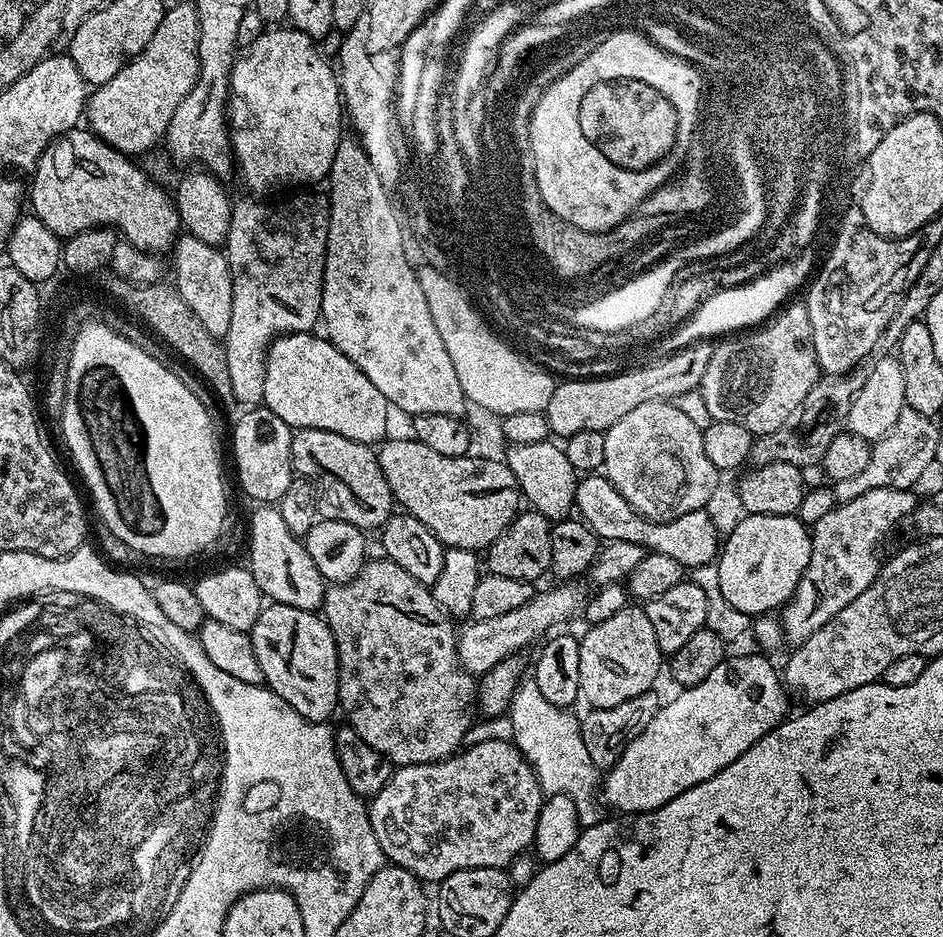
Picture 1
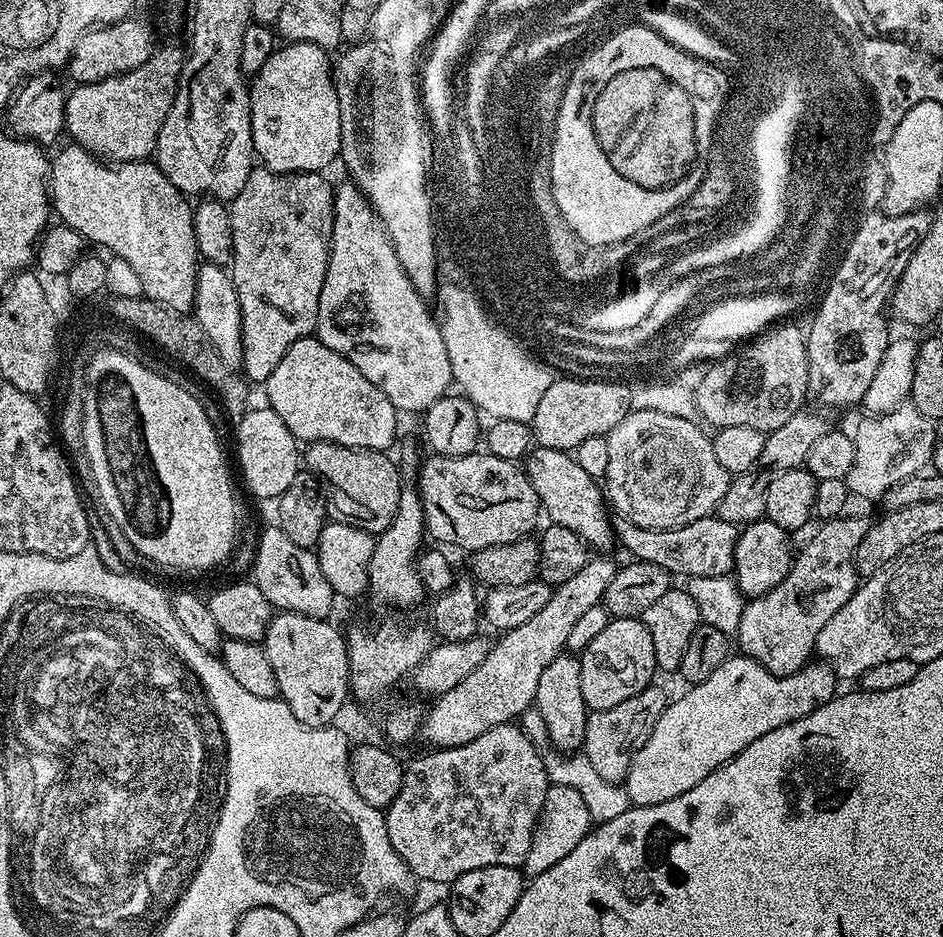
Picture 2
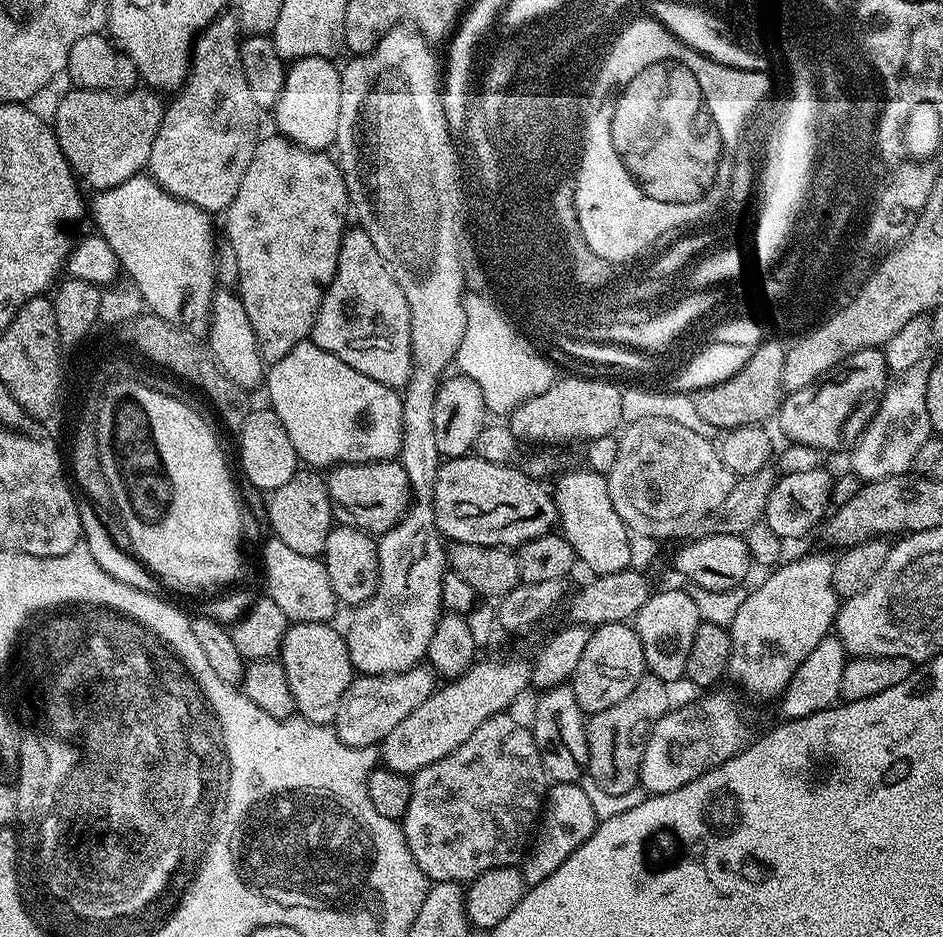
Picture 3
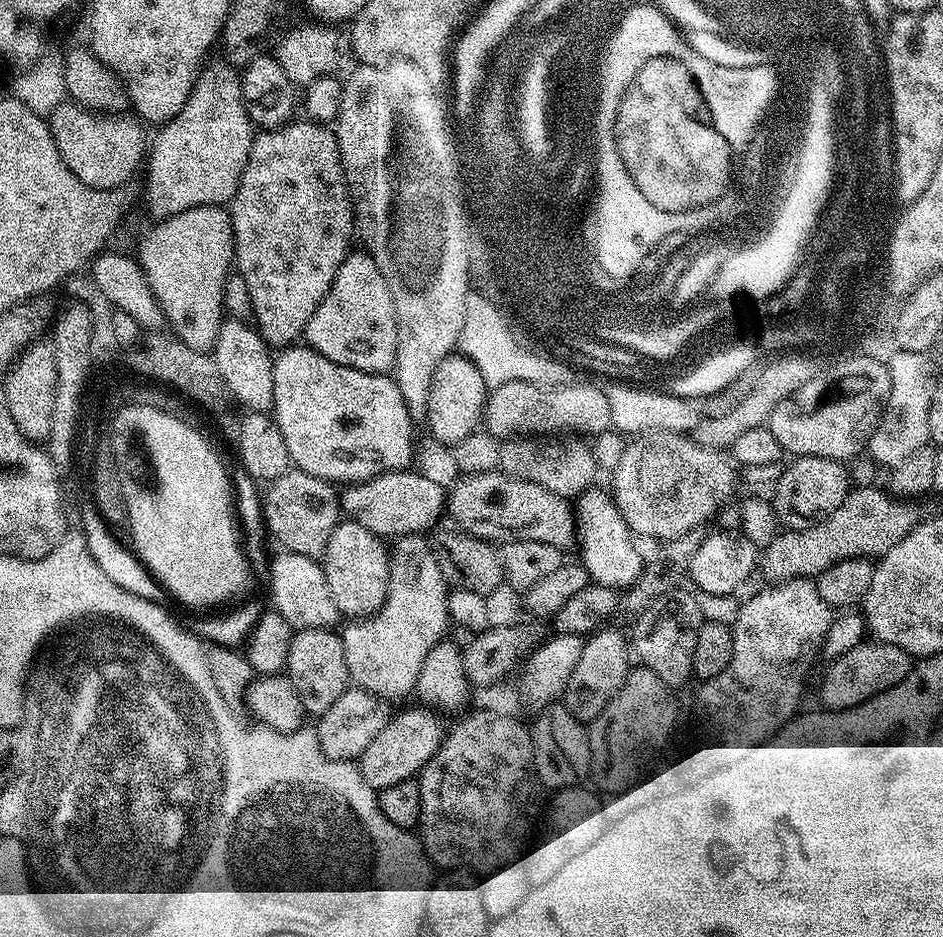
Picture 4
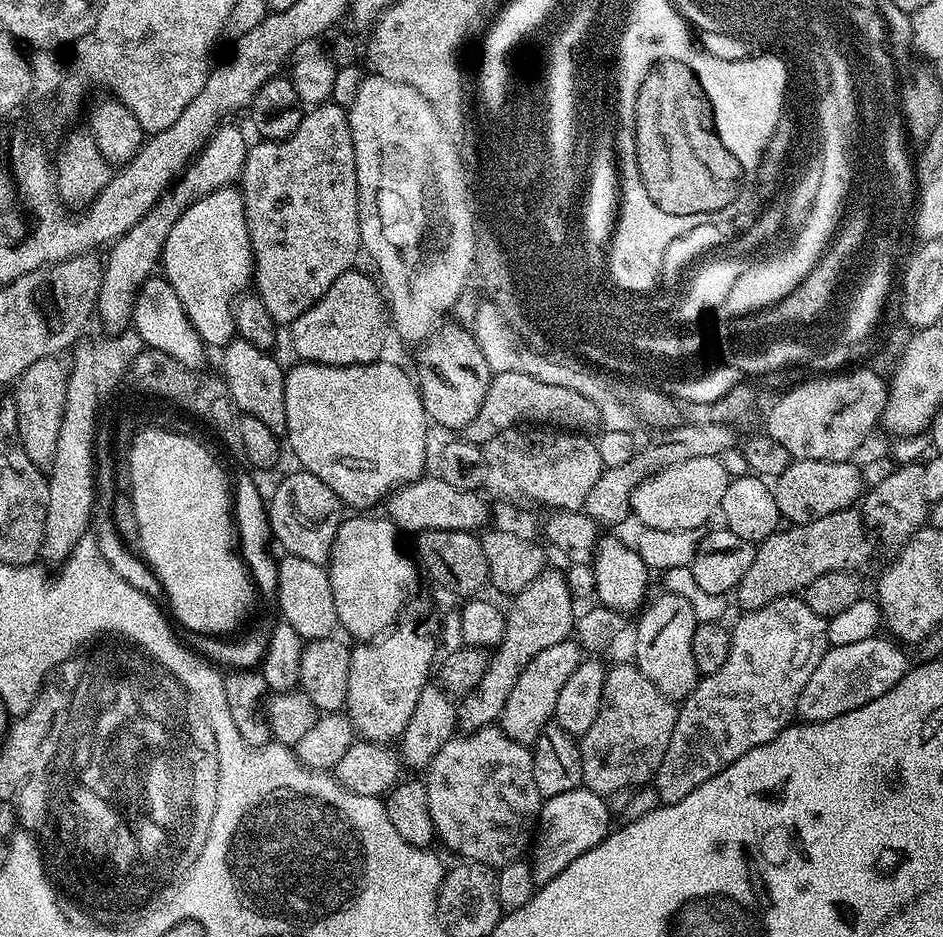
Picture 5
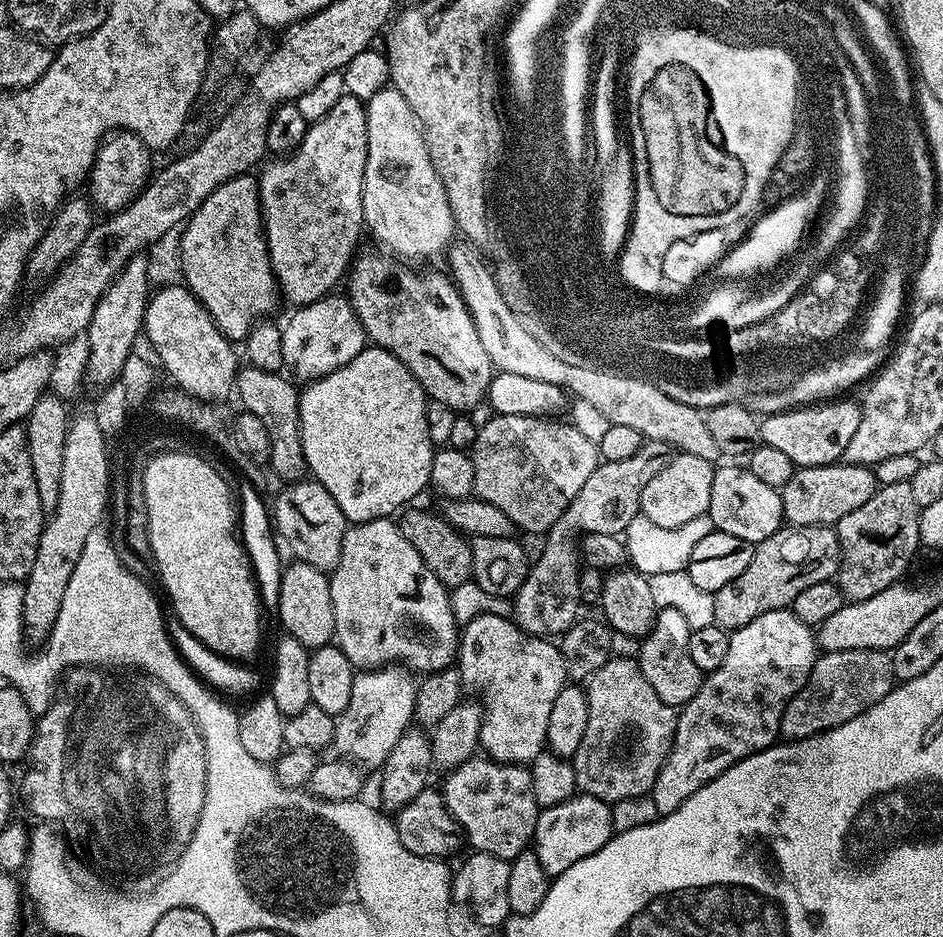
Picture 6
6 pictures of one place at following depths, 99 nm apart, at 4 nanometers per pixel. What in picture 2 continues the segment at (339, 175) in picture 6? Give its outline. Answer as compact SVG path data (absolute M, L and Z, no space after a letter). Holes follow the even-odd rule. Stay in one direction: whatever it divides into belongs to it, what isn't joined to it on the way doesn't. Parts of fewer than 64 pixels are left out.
M263 166L253 167L250 178L246 178L246 186L238 190L238 194L230 201L232 229L234 230L234 258L230 265L234 290L238 290L238 306L242 306L242 344L244 346L244 363L242 372L253 385L267 385L270 374L282 362L286 350L294 346L302 338L313 335L318 318L318 298L322 294L322 282L326 282L328 255L332 249L332 223L334 222L335 195L333 185L324 181L325 177L318 172L271 172Z

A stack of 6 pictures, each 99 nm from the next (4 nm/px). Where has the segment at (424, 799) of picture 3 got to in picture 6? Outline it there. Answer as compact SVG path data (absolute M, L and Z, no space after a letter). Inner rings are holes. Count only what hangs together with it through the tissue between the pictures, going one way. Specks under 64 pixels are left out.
M477 754L472 759L462 762L462 766L452 769L443 779L444 802L460 827L463 839L467 843L469 840L475 851L494 854L509 862L518 854L529 851L541 808L536 805L534 798L532 773L525 765L499 764L497 760Z

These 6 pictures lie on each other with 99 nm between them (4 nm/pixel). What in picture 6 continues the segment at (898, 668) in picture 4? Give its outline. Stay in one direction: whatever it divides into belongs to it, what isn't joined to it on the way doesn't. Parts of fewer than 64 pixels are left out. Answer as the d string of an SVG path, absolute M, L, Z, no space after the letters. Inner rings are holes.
M838 650L817 655L802 690L798 690L794 698L790 698L782 714L780 736L785 741L801 740L834 726L842 726L842 722L858 718L858 714L870 710L874 702L886 698L886 694L890 694L896 683L892 657L888 652Z

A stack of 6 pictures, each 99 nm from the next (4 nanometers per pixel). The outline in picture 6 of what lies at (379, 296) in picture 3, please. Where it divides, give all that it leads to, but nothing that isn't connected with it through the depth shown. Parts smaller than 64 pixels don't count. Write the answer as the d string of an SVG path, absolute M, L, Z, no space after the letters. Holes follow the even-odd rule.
M329 294L318 302L297 307L293 311L296 313L288 321L283 321L284 368L297 381L311 382L346 366L346 362L350 362L350 358L358 358L358 354L366 346L364 327L347 295L336 295Z

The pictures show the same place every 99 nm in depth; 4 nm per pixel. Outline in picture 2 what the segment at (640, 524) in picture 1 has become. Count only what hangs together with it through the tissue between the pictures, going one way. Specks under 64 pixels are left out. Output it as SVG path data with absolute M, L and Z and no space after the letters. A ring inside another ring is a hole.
M718 515L703 516L698 522L690 522L686 526L667 528L666 530L654 530L634 526L634 522L617 519L614 524L614 536L626 551L629 557L642 562L654 562L654 566L662 566L667 572L676 578L714 578L715 576L727 576L736 566L736 538L738 535L737 525L723 521Z

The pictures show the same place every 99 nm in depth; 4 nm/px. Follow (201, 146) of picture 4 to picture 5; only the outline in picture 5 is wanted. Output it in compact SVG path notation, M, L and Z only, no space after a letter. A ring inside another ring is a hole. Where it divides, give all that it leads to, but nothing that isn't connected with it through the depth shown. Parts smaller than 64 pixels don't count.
M225 122L217 128L215 134L206 141L203 148L192 157L192 161L176 177L167 192L163 192L158 202L143 218L134 222L124 236L113 240L107 249L108 260L103 261L102 282L100 293L96 299L95 315L108 328L113 330L127 329L132 324L132 311L136 305L136 296L140 288L157 271L164 254L164 243L174 230L174 222L196 200L201 200L219 188L235 185L244 170L244 163L248 157L249 141L244 141L244 132L235 128L232 122Z

